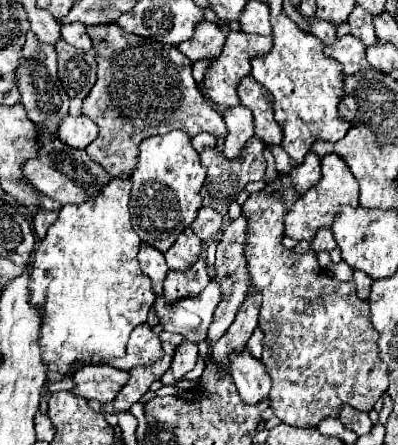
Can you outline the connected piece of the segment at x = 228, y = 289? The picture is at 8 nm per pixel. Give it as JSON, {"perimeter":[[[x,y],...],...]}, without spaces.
{"perimeter":[[[238,217],[224,229],[224,233],[220,235],[218,249],[216,249],[216,281],[222,285],[224,299],[214,311],[214,321],[210,323],[208,339],[206,339],[208,345],[216,343],[226,333],[226,329],[232,325],[236,311],[240,309],[240,303],[248,295],[248,271],[246,271],[246,259],[244,259],[244,241],[246,241],[246,219]]]}

